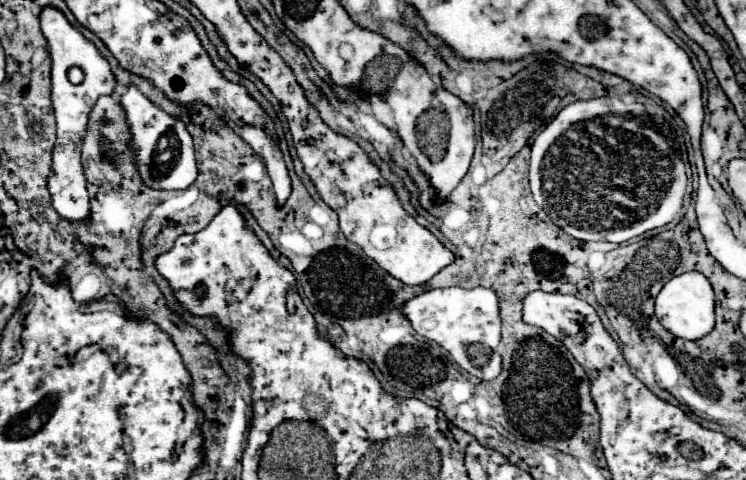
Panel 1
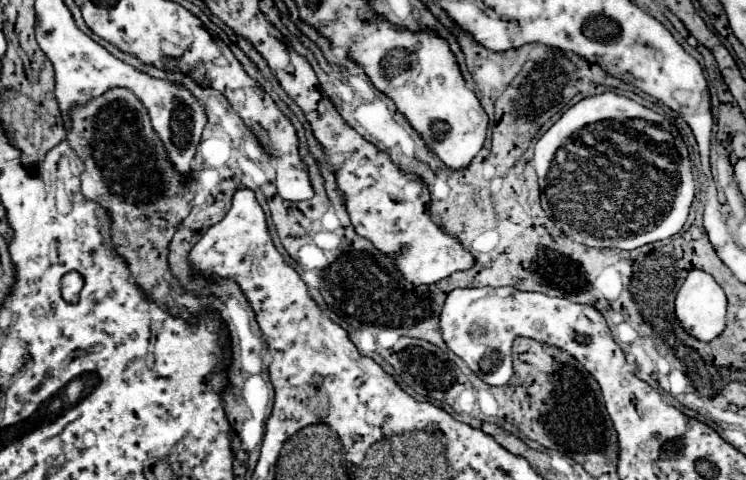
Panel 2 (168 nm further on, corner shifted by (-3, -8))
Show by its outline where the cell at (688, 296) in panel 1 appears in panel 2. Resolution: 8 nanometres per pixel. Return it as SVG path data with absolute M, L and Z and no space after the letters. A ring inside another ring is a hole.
M691 271L681 285L675 299L675 315L679 323L699 341L713 341L725 329L725 313L727 313L727 297L721 285L705 271Z

